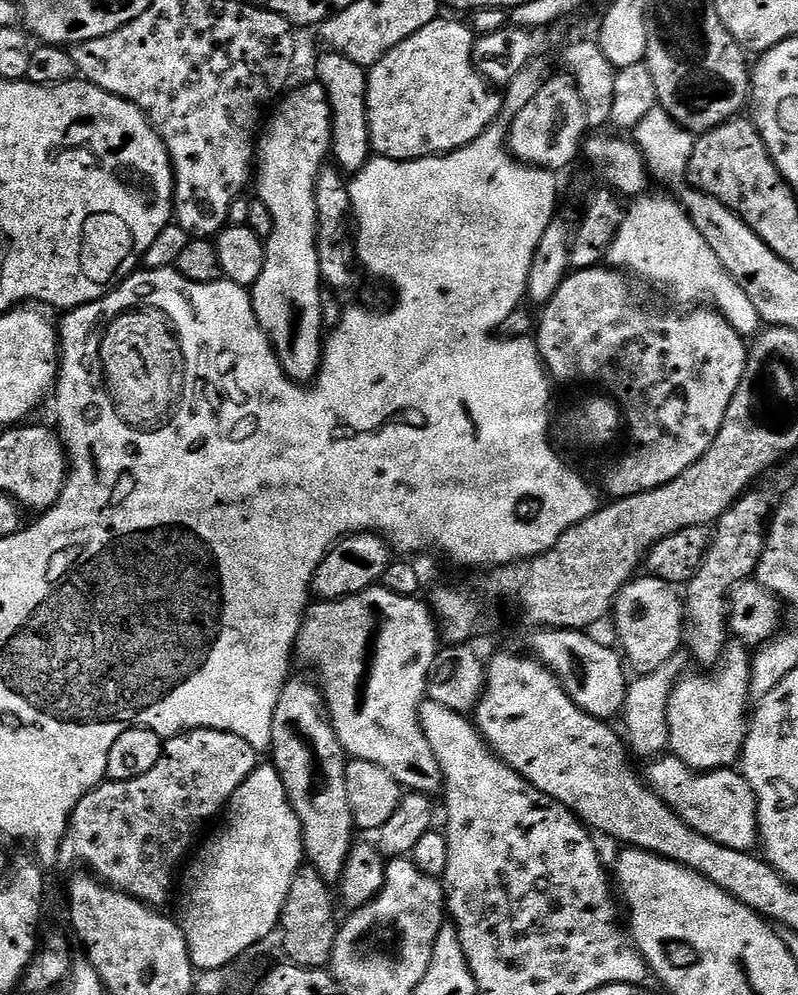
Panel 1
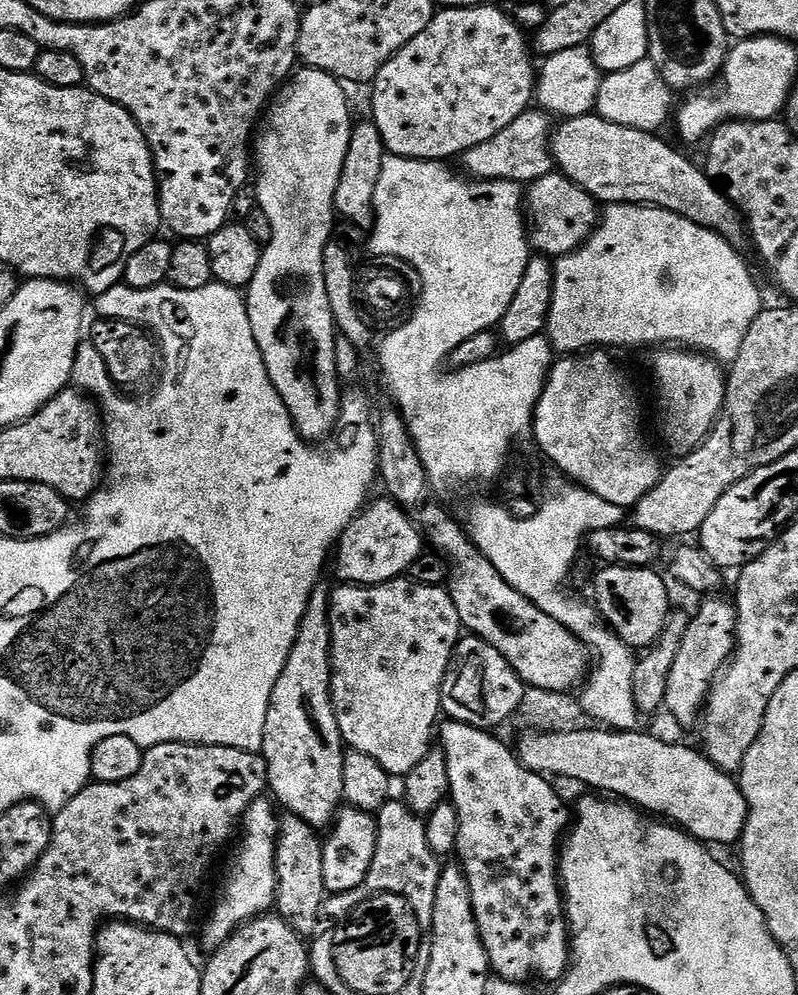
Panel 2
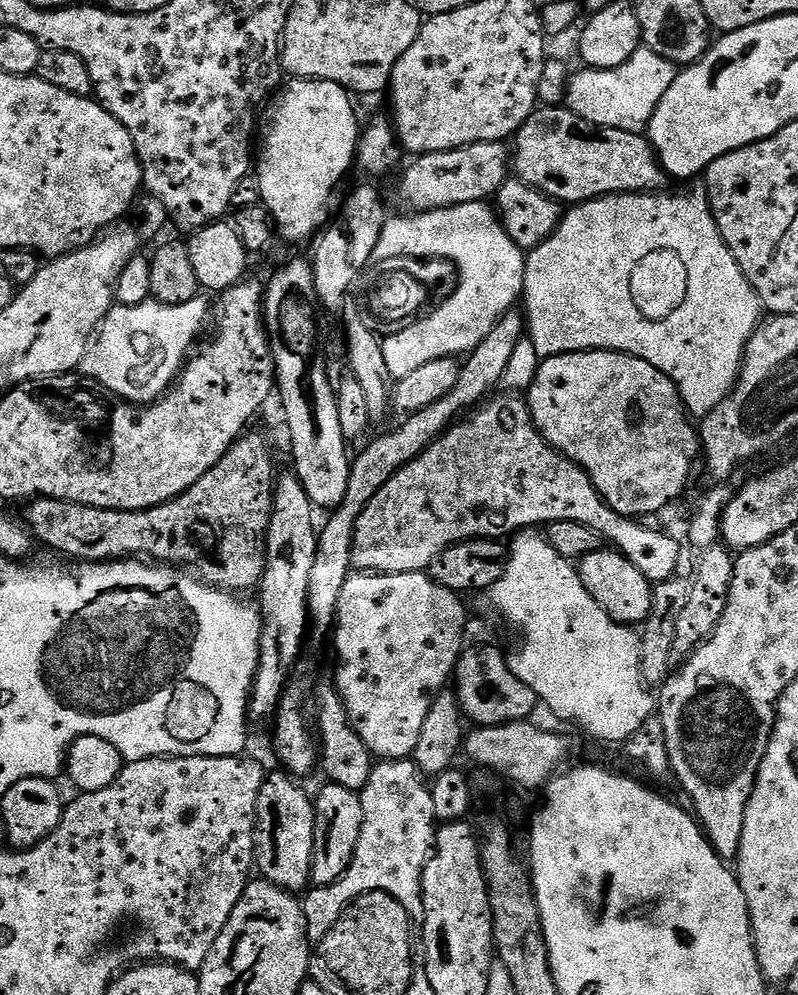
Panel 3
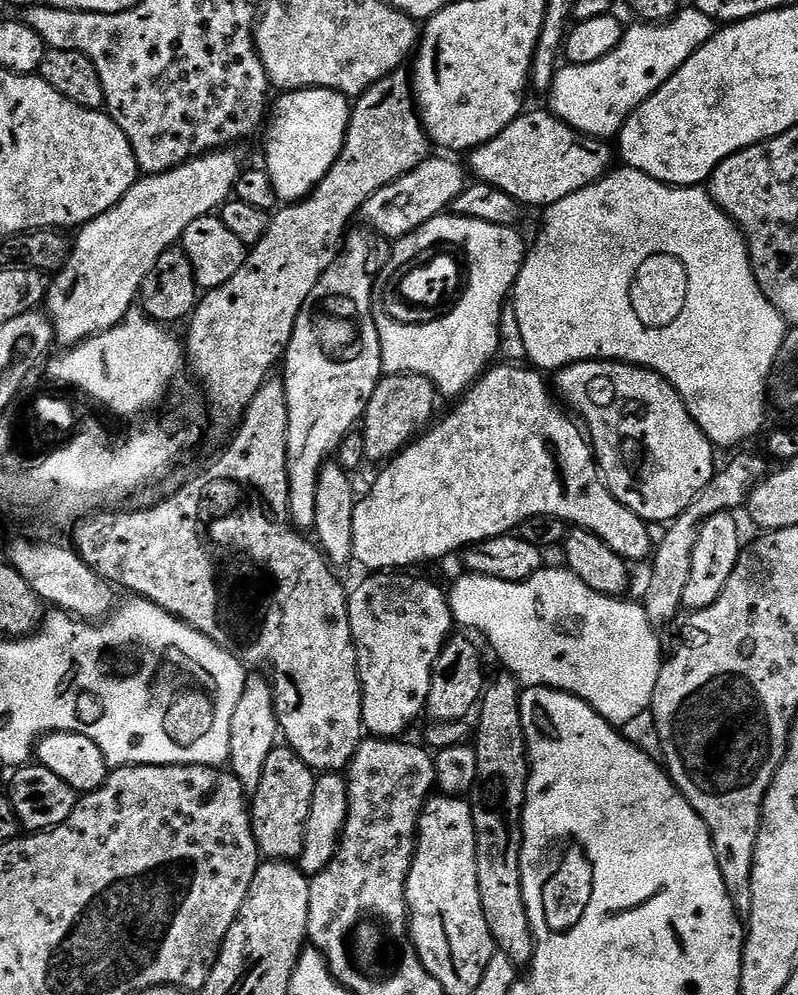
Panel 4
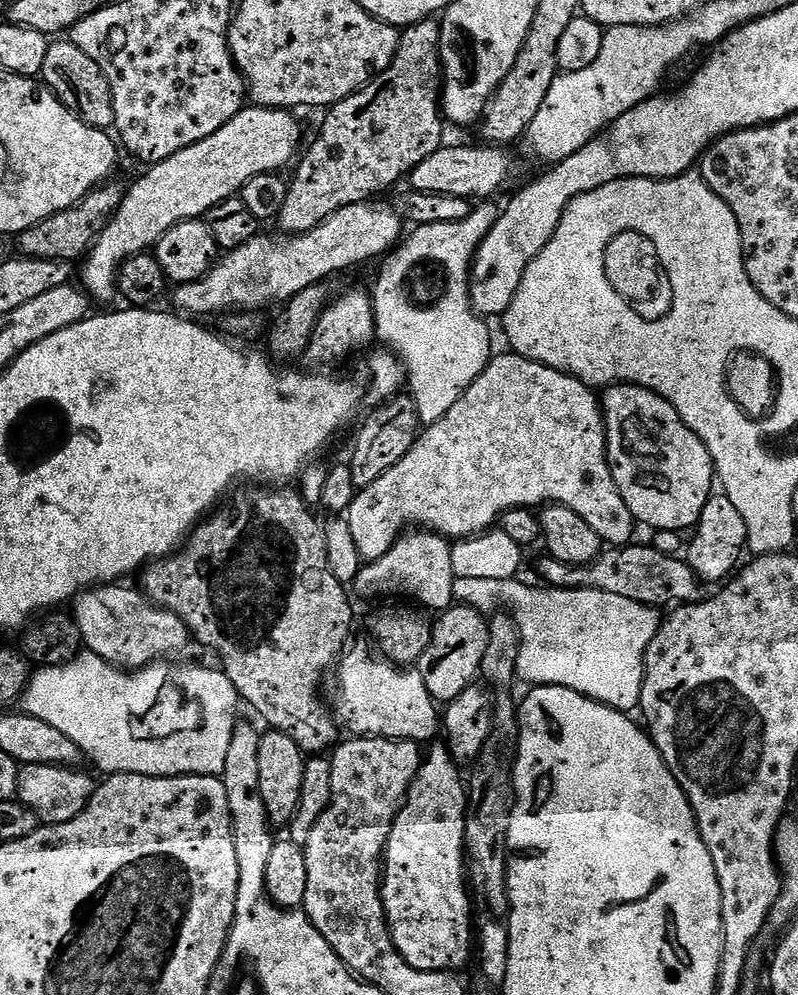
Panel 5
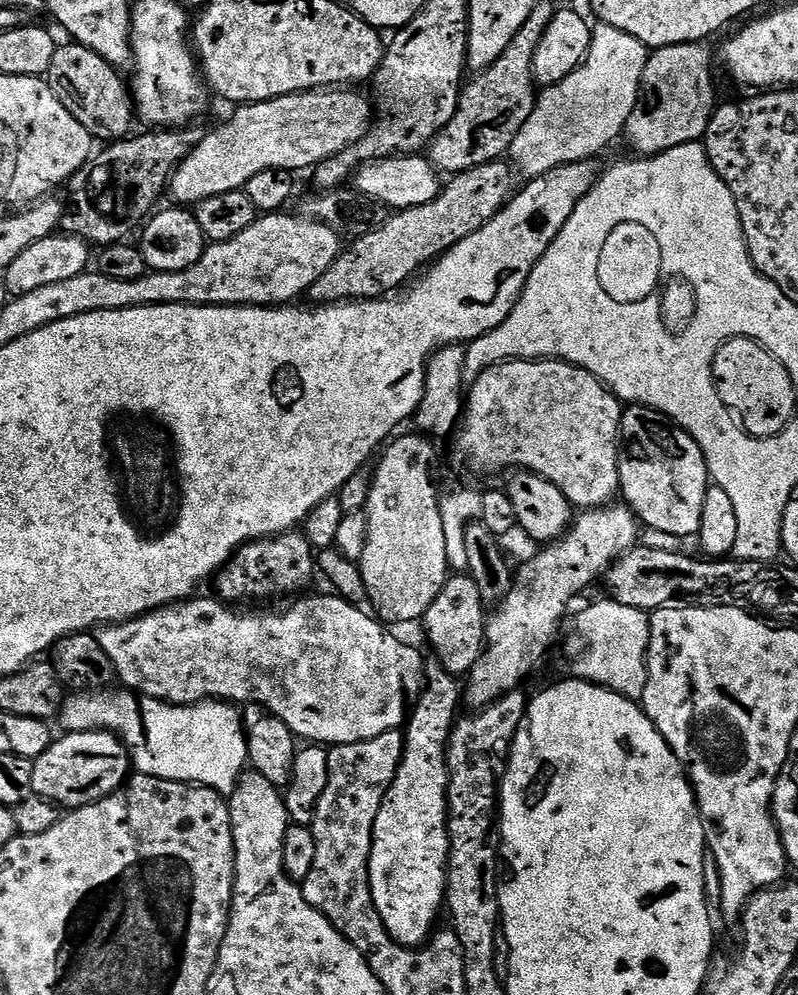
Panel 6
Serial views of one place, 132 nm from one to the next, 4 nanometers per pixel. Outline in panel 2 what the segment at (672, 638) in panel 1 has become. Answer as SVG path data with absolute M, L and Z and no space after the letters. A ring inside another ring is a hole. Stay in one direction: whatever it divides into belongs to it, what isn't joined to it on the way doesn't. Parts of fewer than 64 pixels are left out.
M604 566L599 569L592 588L596 591L594 607L600 613L600 619L616 633L622 643L633 650L647 650L655 644L668 621L669 581L651 568L623 568L622 566Z

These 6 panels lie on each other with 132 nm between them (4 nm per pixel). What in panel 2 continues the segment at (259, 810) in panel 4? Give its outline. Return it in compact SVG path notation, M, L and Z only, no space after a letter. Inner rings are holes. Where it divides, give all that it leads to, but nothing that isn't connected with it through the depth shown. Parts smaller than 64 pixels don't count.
M291 814L279 817L276 834L276 899L275 911L301 938L315 937L320 924L320 911L326 899L326 882L322 882L324 845L317 829Z

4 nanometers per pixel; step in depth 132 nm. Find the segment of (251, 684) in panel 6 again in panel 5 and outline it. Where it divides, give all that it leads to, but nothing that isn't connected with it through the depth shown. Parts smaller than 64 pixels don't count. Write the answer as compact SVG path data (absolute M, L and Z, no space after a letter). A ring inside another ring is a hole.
M123 583L102 584L94 588L89 588L80 593L74 601L74 619L83 647L89 652L98 654L107 664L113 664L116 668L125 670L135 670L145 668L148 664L155 664L157 660L163 660L172 656L174 652L180 652L190 642L188 627L170 610L158 607L152 603L143 591L135 587L123 588ZM349 647L338 661L334 672L334 712L339 723L343 727L345 724L352 731L349 733L360 738L385 736L387 740L435 741L442 728L442 716L437 701L426 690L426 682L422 682L422 674L419 670L385 660L369 648Z

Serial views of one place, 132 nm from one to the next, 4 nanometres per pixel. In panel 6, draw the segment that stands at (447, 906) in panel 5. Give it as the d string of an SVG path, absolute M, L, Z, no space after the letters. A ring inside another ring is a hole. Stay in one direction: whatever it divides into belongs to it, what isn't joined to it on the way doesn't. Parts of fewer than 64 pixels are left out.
M429 659L426 683L415 697L403 729L404 753L398 774L382 798L378 818L374 818L368 859L370 894L382 926L403 948L428 943L446 904L448 739L458 719L456 706L461 702L462 688L457 677L451 676L439 660Z

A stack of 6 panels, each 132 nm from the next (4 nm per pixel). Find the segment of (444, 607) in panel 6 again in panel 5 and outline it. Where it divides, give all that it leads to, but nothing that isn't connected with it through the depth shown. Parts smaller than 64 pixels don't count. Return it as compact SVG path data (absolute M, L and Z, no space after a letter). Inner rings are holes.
M457 603L435 617L430 646L426 646L418 662L422 682L426 682L426 690L433 700L447 706L464 690L477 683L481 675L482 658L486 654L486 642L490 642L488 622L489 617L485 613L462 603Z

